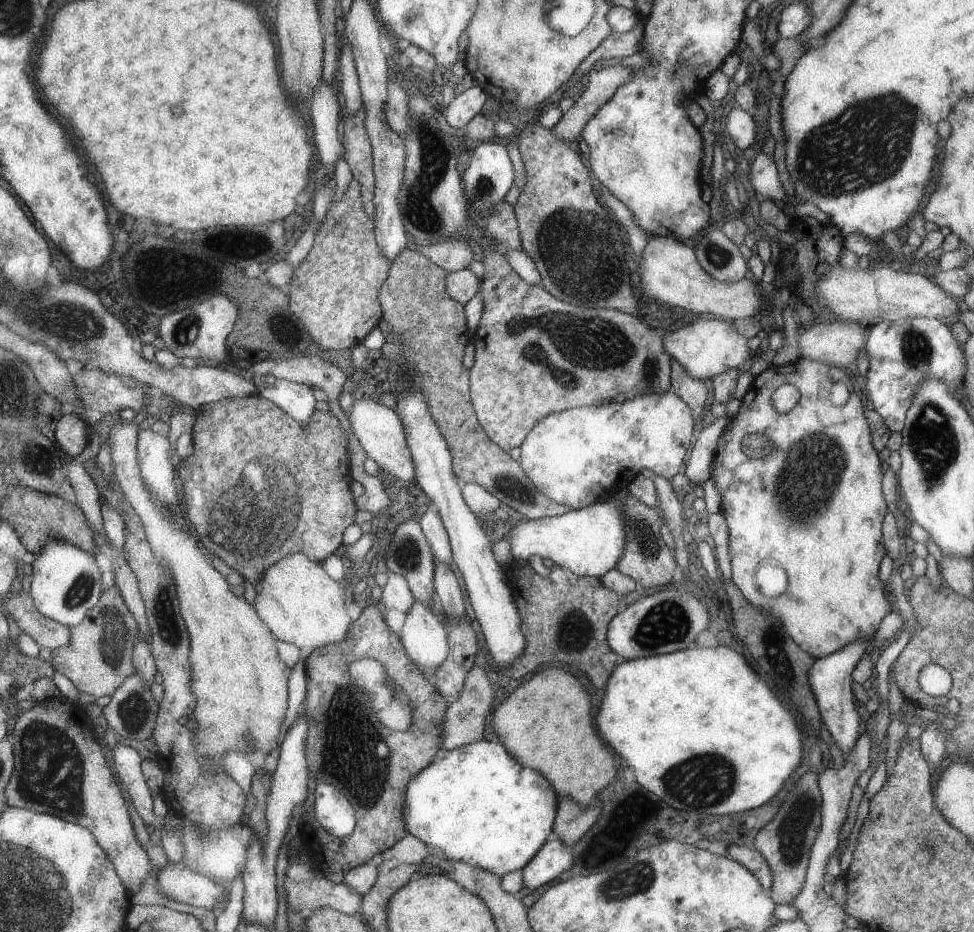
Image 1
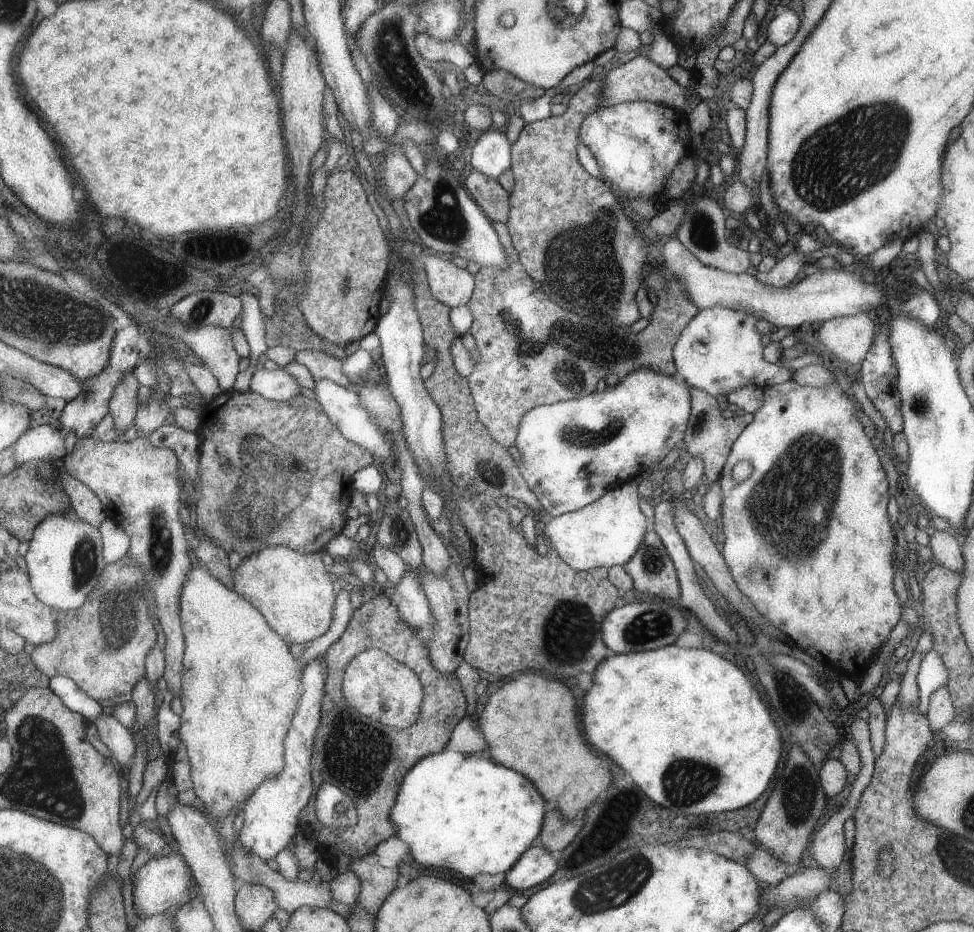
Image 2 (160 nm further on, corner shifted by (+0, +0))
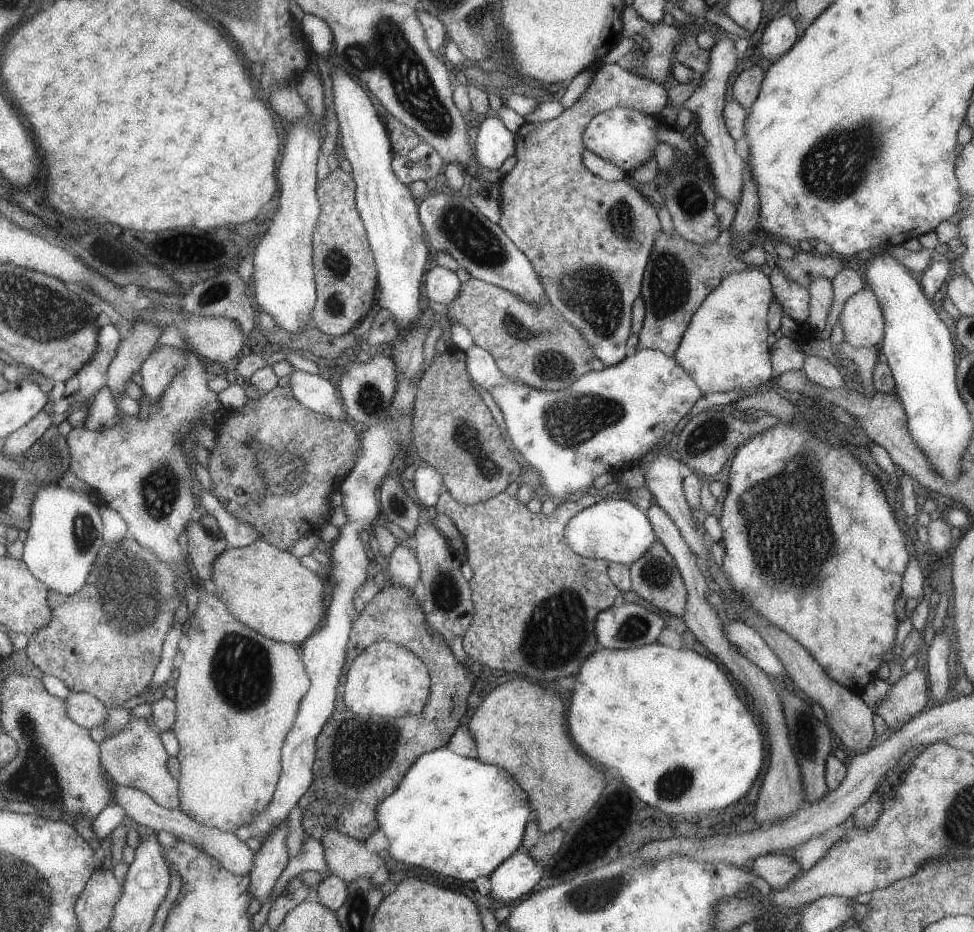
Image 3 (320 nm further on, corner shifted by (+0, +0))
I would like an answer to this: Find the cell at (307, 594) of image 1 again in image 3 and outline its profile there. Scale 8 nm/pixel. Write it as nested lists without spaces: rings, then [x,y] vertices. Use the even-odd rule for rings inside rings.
[[[259,538],[244,547],[227,547],[218,554],[211,563],[210,580],[206,586],[209,592],[226,603],[231,614],[245,626],[272,641],[290,645],[303,642],[309,637],[315,626],[322,621],[326,610],[323,606],[323,584],[319,582],[319,578],[309,572],[309,569],[303,568],[295,555]]]

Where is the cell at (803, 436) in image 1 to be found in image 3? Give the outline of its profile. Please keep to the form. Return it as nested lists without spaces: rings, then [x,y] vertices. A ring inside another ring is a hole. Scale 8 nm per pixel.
[[[792,395],[791,400],[795,403],[799,400],[800,412],[789,422],[779,421],[776,426],[765,430],[761,434],[751,437],[750,441],[744,442],[735,454],[732,454],[731,464],[727,468],[728,483],[725,488],[723,503],[721,504],[719,524],[721,536],[720,540],[724,544],[724,554],[722,557],[722,571],[726,576],[726,581],[732,585],[734,592],[742,597],[750,608],[760,614],[767,622],[780,628],[787,636],[795,638],[798,642],[837,684],[844,686],[851,693],[860,694],[867,685],[875,678],[875,672],[879,664],[883,662],[883,656],[895,642],[895,600],[901,592],[901,574],[909,553],[905,550],[905,542],[899,528],[897,528],[897,518],[891,514],[891,509],[885,493],[878,479],[876,479],[867,469],[859,464],[856,455],[844,446],[831,446],[824,442],[824,439],[815,438],[810,432],[805,432],[805,426],[810,423],[817,424],[820,420],[827,418],[822,412],[814,408],[815,401]]]

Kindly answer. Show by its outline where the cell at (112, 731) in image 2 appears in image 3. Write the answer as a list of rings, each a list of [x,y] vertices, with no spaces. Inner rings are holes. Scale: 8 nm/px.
[[[72,692],[66,698],[68,715],[81,726],[92,729],[107,722],[109,709],[88,692]]]

